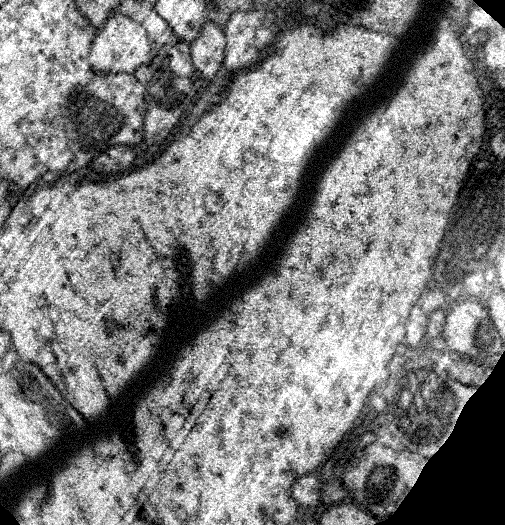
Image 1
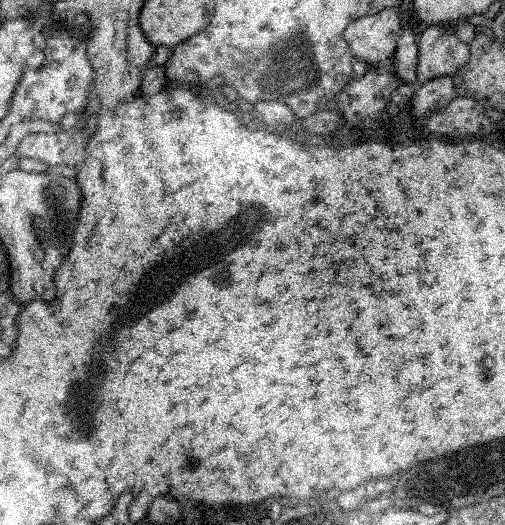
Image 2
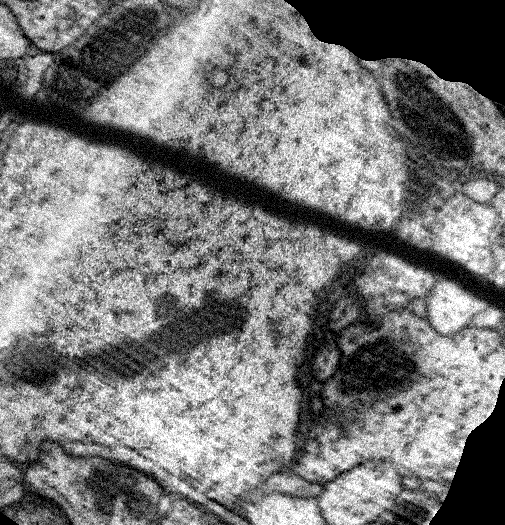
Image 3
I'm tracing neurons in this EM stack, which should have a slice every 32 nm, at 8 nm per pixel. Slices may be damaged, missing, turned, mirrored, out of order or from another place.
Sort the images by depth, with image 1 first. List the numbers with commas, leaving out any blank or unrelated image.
1, 2, 3

